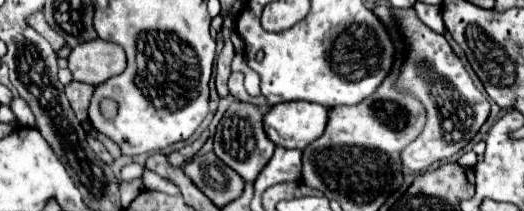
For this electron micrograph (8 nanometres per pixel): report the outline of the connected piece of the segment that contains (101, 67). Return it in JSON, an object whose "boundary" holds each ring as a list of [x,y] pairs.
{"boundary":[[[90,40],[78,44],[68,56],[68,68],[78,82],[98,86],[110,76],[118,76],[126,68],[126,54],[118,44],[106,40]]]}

